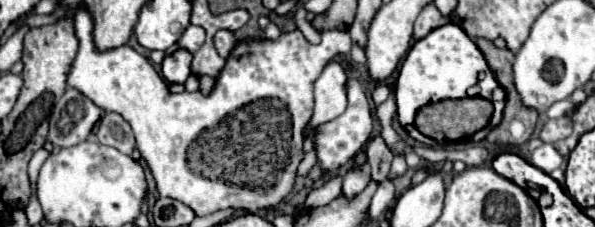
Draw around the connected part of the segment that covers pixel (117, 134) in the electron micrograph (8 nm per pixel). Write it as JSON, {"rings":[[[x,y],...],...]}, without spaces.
{"rings":[[[103,114],[97,130],[97,140],[105,146],[115,146],[123,154],[131,154],[135,140],[131,142],[131,126],[119,114]]]}

